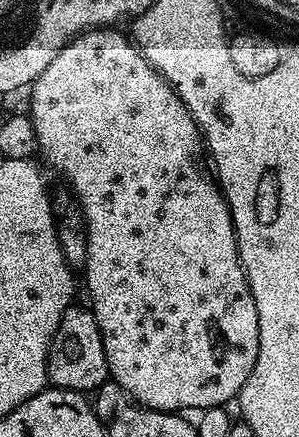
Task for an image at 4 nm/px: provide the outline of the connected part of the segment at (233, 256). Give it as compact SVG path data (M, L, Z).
M103 26L100 28L91 28L88 32L81 32L75 36L69 44L65 44L60 50L60 54L56 54L56 58L52 58L52 62L44 74L40 74L40 78L36 78L34 83L29 85L30 92L30 109L28 115L34 129L36 130L36 138L38 139L38 152L46 160L54 163L54 168L58 172L62 172L62 176L67 180L69 191L73 192L78 199L78 204L82 207L82 216L86 219L86 237L88 238L88 254L86 255L86 266L84 275L86 275L86 288L90 291L90 301L88 307L96 318L96 326L100 326L100 338L104 342L104 354L108 362L108 370L110 371L109 379L115 380L123 390L130 395L136 403L144 408L155 408L161 412L181 413L182 408L194 408L193 410L201 410L204 408L221 408L229 405L237 397L238 391L244 386L244 382L248 378L248 374L252 374L252 366L258 357L258 347L260 346L260 326L258 325L258 311L256 310L256 302L252 298L252 290L250 283L246 277L246 272L242 268L242 260L238 256L238 239L234 233L234 223L232 222L232 214L230 207L226 204L226 197L223 196L221 187L213 179L210 180L197 168L198 164L198 148L200 152L200 129L196 121L192 118L192 114L184 106L184 102L178 97L176 91L166 79L158 73L151 64L142 56L142 50L134 43L129 35L126 36L114 26Z

